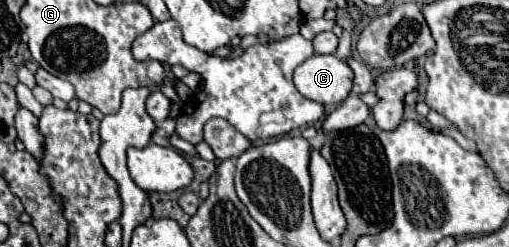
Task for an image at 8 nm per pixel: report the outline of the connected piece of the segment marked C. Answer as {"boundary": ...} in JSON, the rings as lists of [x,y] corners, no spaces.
{"boundary":[[[312,55],[294,71],[296,89],[318,103],[342,103],[352,89],[352,69],[336,55]]]}

